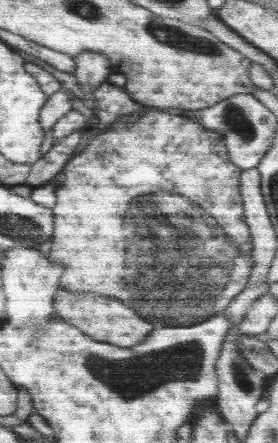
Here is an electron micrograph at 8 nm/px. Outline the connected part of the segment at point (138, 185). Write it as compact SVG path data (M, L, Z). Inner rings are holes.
M148 108L147 113L144 113L137 121L127 125L121 123L117 118L108 125L106 130L96 134L80 154L74 155L66 163L66 166L62 169L64 181L55 187L57 201L52 208L54 215L53 241L48 256L51 261L60 263L63 266L63 273L59 280L60 288L66 289L68 293L96 293L118 299L120 302L124 302L124 306L131 307L140 318L148 318L148 322L151 322L154 328L195 325L204 322L204 319L210 318L221 310L225 310L230 301L245 289L250 278L250 271L254 266L253 242L249 226L245 221L243 198L240 192L240 177L243 170L230 162L229 155L226 152L225 140L221 134L205 129L204 126L199 125L190 117L174 116L174 114L163 112L162 109L152 110L152 108ZM186 198L198 202L210 214L206 214L200 206L196 206L192 202L186 208ZM166 206L170 206L170 210L174 214L168 214L164 210Z

